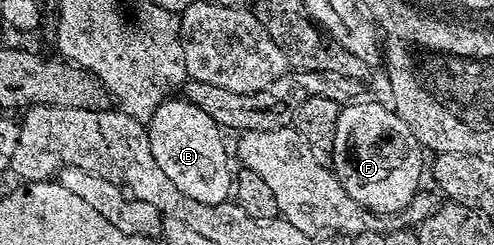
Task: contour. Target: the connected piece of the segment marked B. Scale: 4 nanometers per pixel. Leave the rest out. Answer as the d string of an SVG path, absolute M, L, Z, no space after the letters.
M171 96L151 113L146 123L149 148L153 148L153 160L161 172L189 196L201 204L221 204L228 201L233 190L233 170L227 167L227 146L223 143L224 131L197 108L197 104L182 96Z

